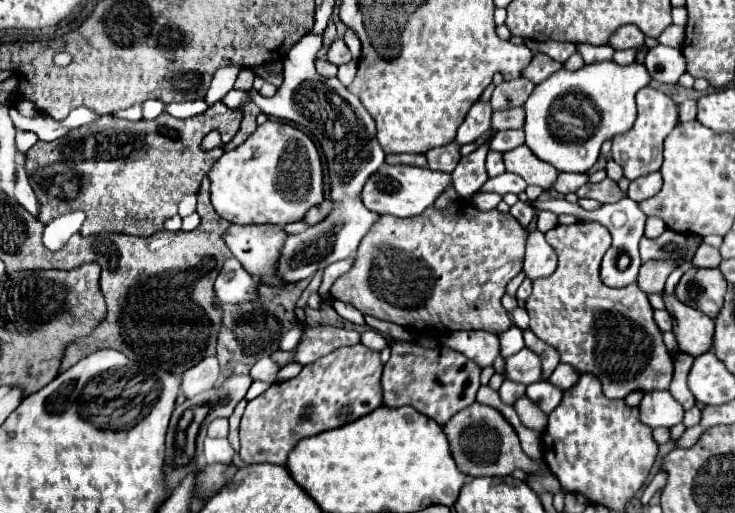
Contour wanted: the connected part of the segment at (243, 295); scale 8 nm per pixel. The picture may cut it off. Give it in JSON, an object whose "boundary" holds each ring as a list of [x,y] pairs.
{"boundary":[[[230,257],[224,263],[224,269],[218,273],[216,279],[216,301],[218,303],[246,303],[258,299],[258,287],[256,279],[244,271],[244,267]]]}

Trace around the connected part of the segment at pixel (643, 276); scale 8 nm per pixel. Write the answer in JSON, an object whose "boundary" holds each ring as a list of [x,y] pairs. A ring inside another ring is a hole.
{"boundary":[[[646,261],[646,263],[642,263],[642,271],[640,271],[640,277],[638,277],[638,287],[646,295],[652,295],[652,293],[662,295],[668,275],[676,267],[680,267],[682,263],[684,261]]]}

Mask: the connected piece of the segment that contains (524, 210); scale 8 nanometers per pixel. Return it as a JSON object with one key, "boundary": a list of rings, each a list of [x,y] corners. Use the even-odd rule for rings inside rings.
{"boundary":[[[518,201],[516,205],[512,205],[510,215],[516,217],[524,227],[528,227],[528,223],[538,215],[538,211],[536,211],[536,207],[530,201]]]}

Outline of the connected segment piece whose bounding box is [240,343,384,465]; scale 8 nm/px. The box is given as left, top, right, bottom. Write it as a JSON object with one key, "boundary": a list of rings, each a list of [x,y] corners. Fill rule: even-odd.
{"boundary":[[[360,343],[336,349],[336,353],[306,365],[294,379],[270,385],[266,393],[248,401],[240,423],[240,459],[246,465],[284,465],[288,453],[304,437],[342,427],[372,413],[382,405],[382,371],[384,363],[380,361],[380,353]]]}

